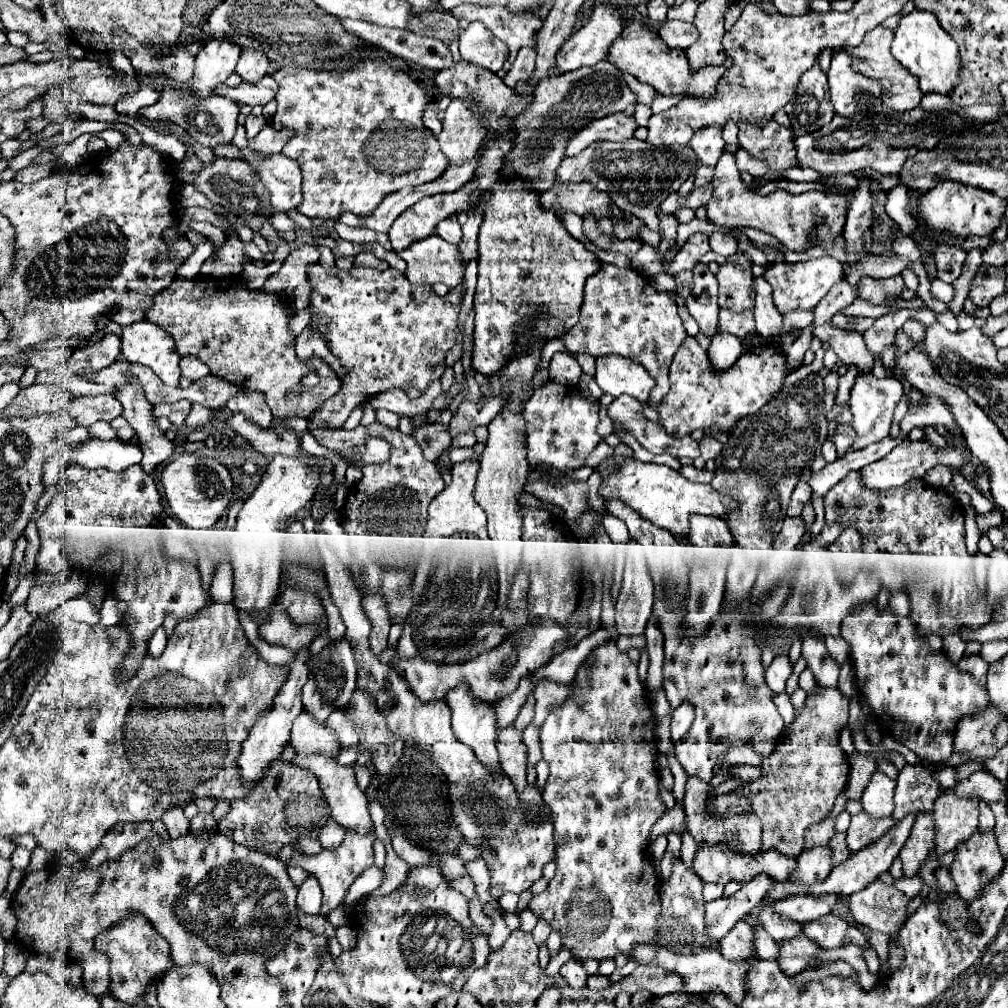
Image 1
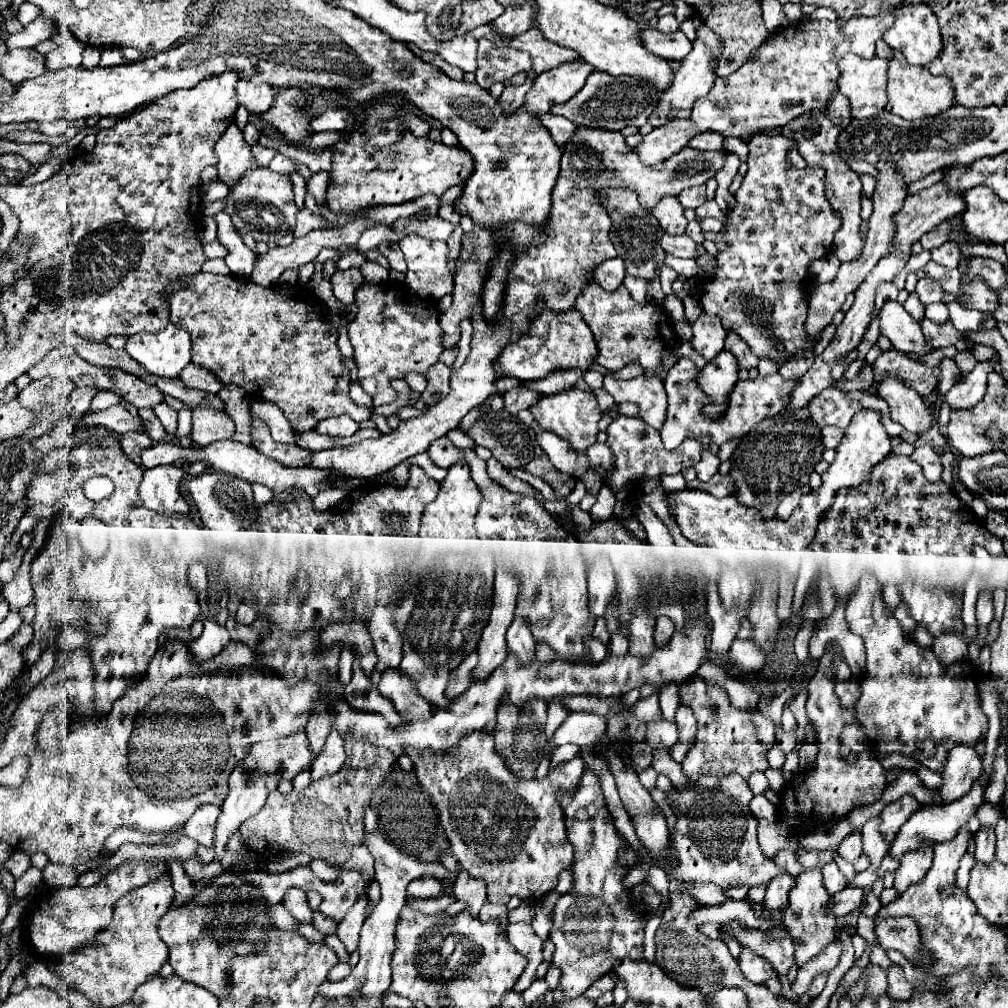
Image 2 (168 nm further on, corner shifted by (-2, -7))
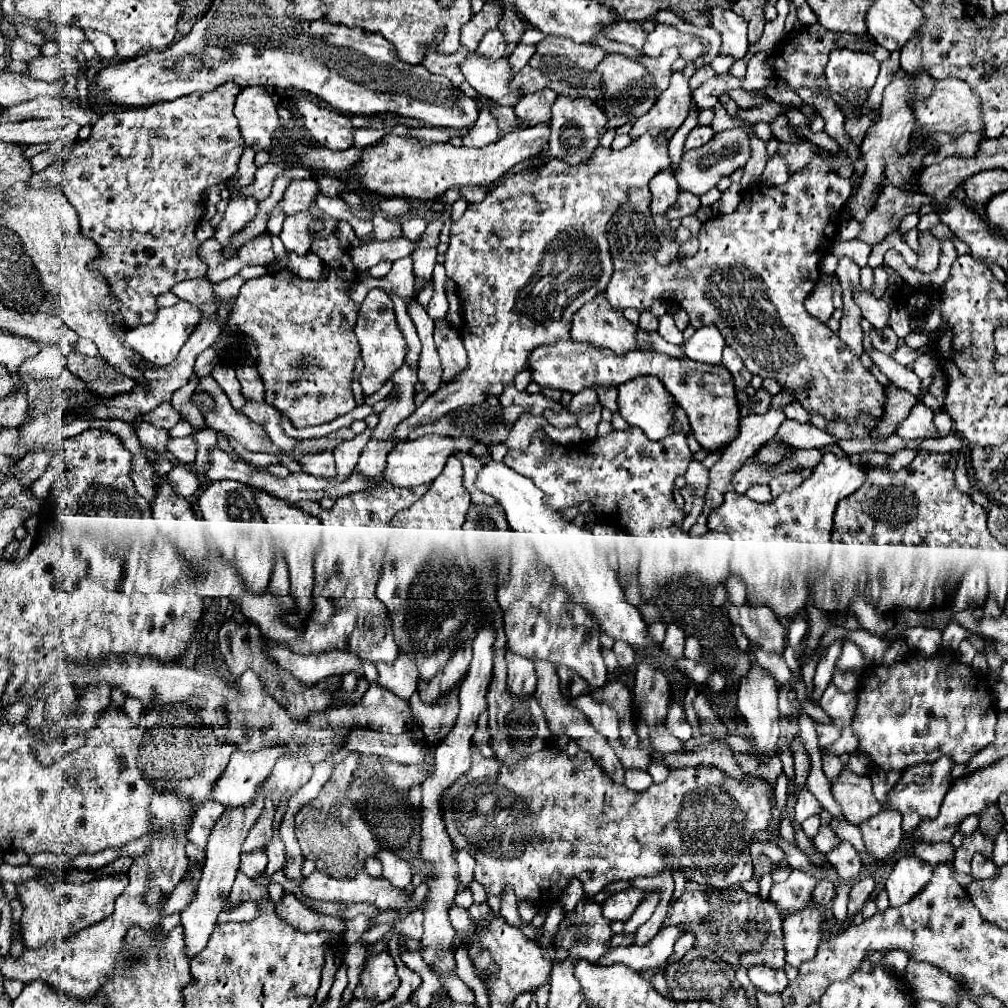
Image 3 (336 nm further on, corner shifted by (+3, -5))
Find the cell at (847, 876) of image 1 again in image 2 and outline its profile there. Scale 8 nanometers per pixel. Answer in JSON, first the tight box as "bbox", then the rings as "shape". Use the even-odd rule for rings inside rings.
{"bbox":[889,775,989,859],"shape":[[[981,775],[979,781],[973,783],[971,791],[969,791],[965,797],[961,797],[961,799],[957,799],[957,801],[951,801],[951,803],[947,803],[947,805],[923,805],[923,807],[921,807],[915,815],[911,815],[909,821],[907,821],[907,823],[913,823],[913,827],[905,825],[905,827],[899,831],[899,835],[895,837],[895,841],[893,841],[891,849],[889,849],[889,857],[901,859],[903,853],[907,853],[907,851],[919,847],[921,841],[929,841],[929,843],[935,843],[935,841],[937,841],[937,843],[943,843],[943,841],[949,841],[951,837],[955,837],[955,831],[959,831],[959,827],[963,827],[963,825],[967,823],[967,819],[973,815],[973,811],[983,803],[983,789],[985,789],[987,783],[989,783],[989,779],[987,779],[985,775]]]}

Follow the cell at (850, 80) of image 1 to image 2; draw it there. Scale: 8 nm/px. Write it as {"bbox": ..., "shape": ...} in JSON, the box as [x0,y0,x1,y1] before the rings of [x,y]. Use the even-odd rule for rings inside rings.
{"bbox":[839,55,887,117],"shape":[[[845,55],[839,69],[839,91],[849,99],[851,117],[875,117],[887,105],[887,61],[879,57],[859,59],[857,55]]]}

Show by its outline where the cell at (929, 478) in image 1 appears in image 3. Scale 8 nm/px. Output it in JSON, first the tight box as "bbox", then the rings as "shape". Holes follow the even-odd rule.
{"bbox":[880,449,917,469],"shape":[[[903,449],[897,451],[896,453],[892,453],[890,455],[890,461],[886,461],[886,463],[882,463],[880,467],[886,467],[886,469],[902,469],[906,467],[906,465],[910,465],[910,463],[914,460],[914,457],[917,455],[916,450],[912,449]]]}

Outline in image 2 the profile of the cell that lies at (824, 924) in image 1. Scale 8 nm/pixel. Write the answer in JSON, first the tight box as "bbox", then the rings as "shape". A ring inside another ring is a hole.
{"bbox":[783,867,835,965],"shape":[[[813,867],[809,871],[803,871],[801,875],[797,875],[795,885],[789,891],[789,905],[783,911],[783,925],[789,931],[789,935],[793,937],[795,943],[795,961],[797,965],[805,965],[809,959],[813,959],[815,955],[819,955],[823,951],[823,947],[827,947],[829,943],[835,941],[835,917],[833,915],[825,915],[823,909],[829,903],[829,891],[823,887],[823,879],[821,879],[821,867]]]}

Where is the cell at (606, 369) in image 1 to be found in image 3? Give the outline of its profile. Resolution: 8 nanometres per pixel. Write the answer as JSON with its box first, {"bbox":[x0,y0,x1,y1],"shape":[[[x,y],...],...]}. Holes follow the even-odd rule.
{"bbox":[618,377,676,441],"shape":[[[636,377],[634,381],[628,381],[626,385],[622,385],[622,389],[618,389],[620,399],[620,415],[634,427],[640,427],[648,439],[652,441],[660,441],[666,435],[670,435],[674,431],[674,413],[672,409],[676,407],[672,395],[660,385],[658,379],[654,377]]]}

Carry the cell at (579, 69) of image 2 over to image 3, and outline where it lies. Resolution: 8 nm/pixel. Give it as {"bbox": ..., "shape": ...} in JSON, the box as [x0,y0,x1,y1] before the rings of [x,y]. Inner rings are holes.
{"bbox":[514,89,556,127],"shape":[[[544,89],[544,91],[536,91],[530,93],[522,99],[522,103],[518,103],[514,107],[514,113],[518,117],[518,125],[520,127],[534,127],[540,123],[550,121],[550,109],[556,101],[556,91],[552,89]]]}

